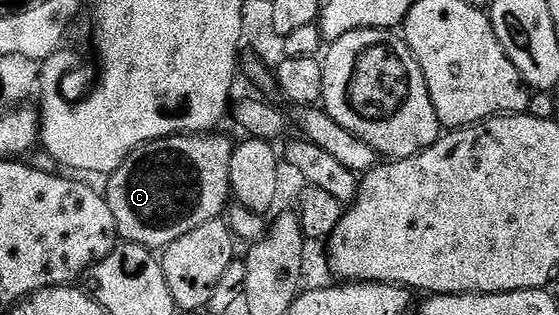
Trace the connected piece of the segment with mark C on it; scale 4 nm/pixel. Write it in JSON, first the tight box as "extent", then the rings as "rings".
{"extent":[104,135,235,251],"rings":[[[179,135],[149,141],[134,149],[118,170],[109,174],[104,188],[118,236],[131,245],[161,251],[180,235],[196,231],[200,223],[217,221],[231,200],[230,164],[235,142],[218,135]]]}

